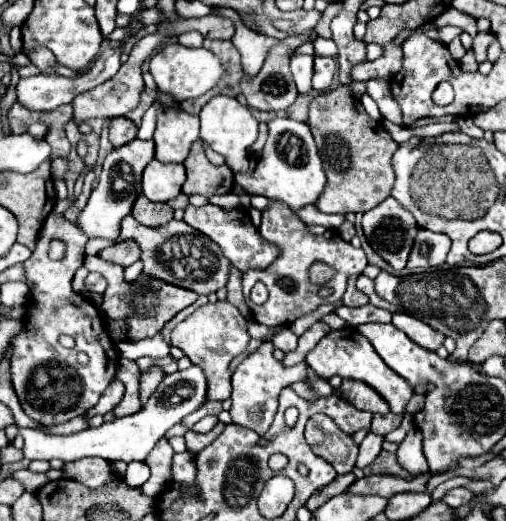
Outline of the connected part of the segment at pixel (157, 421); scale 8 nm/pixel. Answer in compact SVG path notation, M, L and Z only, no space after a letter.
M192 365L186 371L176 371L172 375L166 375L164 381L160 383L160 389L156 389L156 393L152 393L148 403L134 415L114 419L100 427L84 429L84 431L72 433L66 437L44 435L38 429L18 427L18 433L24 437L24 457L30 461L34 461L34 459L46 459L46 461L62 459L64 463L76 461L82 457L102 457L106 461L124 461L124 463L144 461L146 455L154 449L156 441L160 437L164 437L164 433L170 427L180 423L186 415L194 413L196 409L200 409L206 403L206 395L208 395L208 385L206 385L204 371L200 367Z

